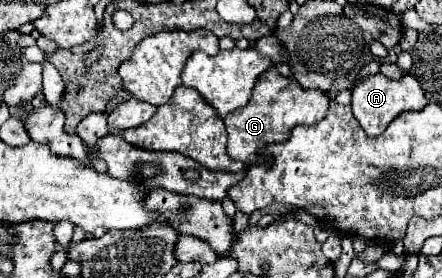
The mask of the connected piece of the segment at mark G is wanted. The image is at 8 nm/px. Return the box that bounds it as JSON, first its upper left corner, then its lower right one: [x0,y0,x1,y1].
[224,69,328,165]

